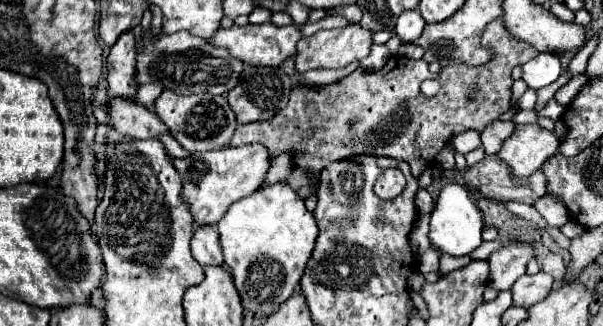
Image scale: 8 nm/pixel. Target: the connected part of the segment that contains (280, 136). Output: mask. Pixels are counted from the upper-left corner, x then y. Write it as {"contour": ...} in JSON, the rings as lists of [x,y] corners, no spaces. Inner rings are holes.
{"contour":[[[501,18],[487,24],[481,44],[495,52],[495,58],[483,66],[453,64],[441,68],[441,72],[433,76],[425,60],[411,60],[395,54],[377,72],[357,68],[335,84],[297,84],[291,90],[287,106],[275,118],[239,124],[227,146],[263,144],[267,146],[271,160],[279,154],[291,154],[293,172],[285,184],[291,184],[291,188],[303,198],[315,194],[321,170],[331,162],[353,158],[357,154],[403,160],[411,166],[411,174],[417,178],[429,168],[437,154],[449,146],[453,136],[467,130],[481,134],[493,120],[511,108],[511,68],[525,64],[539,54],[527,42],[514,39]],[[427,78],[437,78],[441,84],[435,98],[427,98],[419,88]]]}

